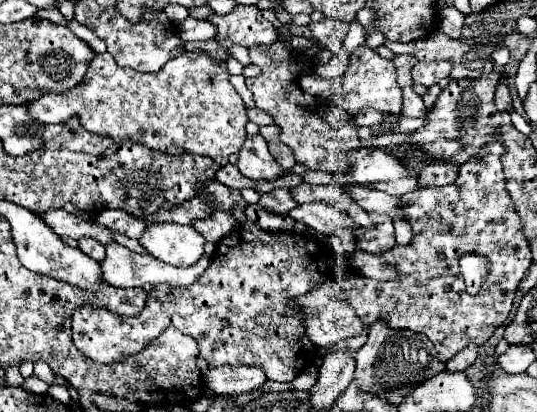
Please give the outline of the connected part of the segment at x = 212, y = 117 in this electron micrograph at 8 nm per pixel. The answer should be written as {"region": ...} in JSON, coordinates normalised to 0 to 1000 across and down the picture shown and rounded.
{"region":[[[372,119],[343,124],[291,177],[231,167],[205,129],[186,129],[175,133],[153,201],[112,231],[82,226],[48,260],[71,299],[123,299],[145,284],[160,318],[205,328],[212,342],[246,337],[313,371],[354,367],[395,381],[417,405],[425,376],[451,357],[462,299],[458,260],[425,187],[421,158]]]}

